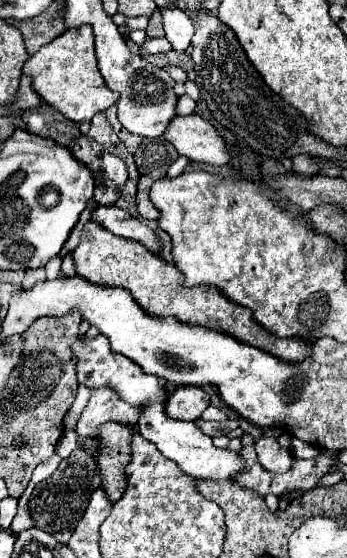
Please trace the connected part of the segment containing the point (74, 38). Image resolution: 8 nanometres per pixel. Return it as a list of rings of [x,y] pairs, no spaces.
[[[80,26],[60,34],[50,44],[32,54],[26,60],[22,72],[30,74],[34,80],[34,90],[72,122],[90,122],[94,114],[108,110],[120,100],[120,94],[106,88],[98,70],[92,26]]]

